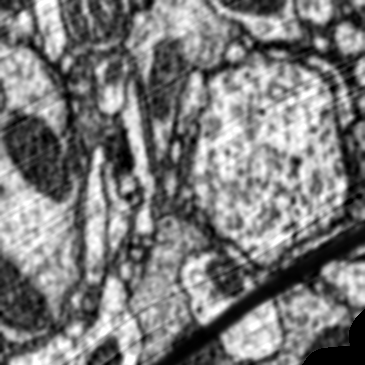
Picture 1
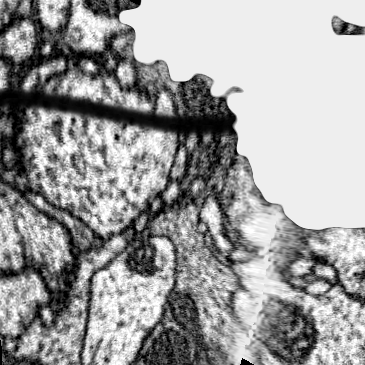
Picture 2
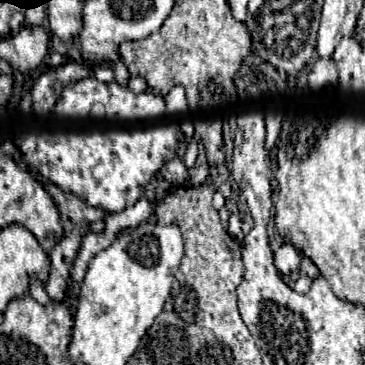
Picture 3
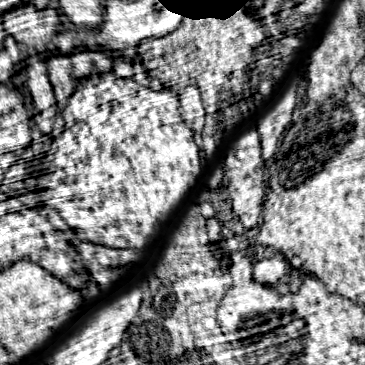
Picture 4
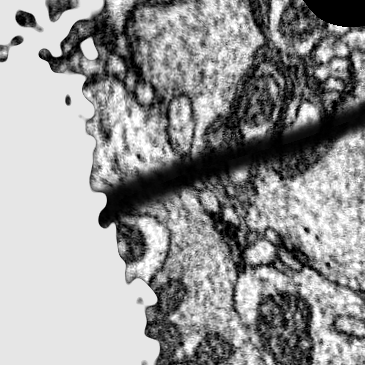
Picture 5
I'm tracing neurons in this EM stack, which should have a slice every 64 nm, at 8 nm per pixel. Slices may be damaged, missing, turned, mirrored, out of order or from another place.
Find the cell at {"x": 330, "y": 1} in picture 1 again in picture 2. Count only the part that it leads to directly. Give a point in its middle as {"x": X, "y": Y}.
{"x": 53, "y": 4}

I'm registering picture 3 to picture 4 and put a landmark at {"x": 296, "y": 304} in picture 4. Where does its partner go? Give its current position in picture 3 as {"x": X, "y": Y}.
{"x": 306, "y": 300}

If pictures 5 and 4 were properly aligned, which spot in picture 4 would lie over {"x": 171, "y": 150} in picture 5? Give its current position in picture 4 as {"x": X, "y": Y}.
{"x": 182, "y": 126}

